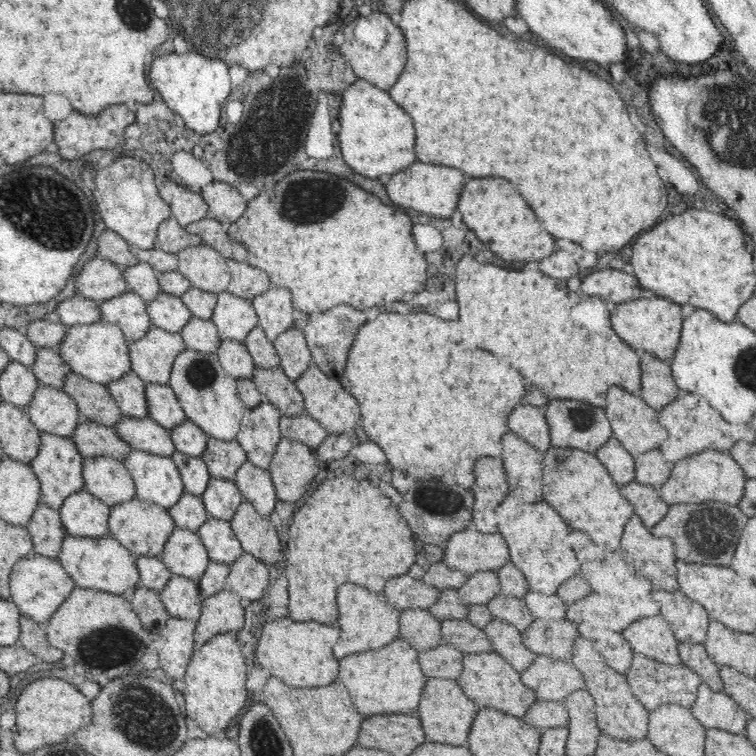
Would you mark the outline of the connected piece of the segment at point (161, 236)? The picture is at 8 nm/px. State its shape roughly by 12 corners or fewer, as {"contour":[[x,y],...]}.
{"contour":[[171,217],[159,226],[155,247],[176,255],[199,246]]}

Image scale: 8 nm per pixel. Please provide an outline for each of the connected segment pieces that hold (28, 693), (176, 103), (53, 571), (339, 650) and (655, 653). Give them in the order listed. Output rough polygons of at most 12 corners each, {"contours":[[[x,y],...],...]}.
{"contours":[[[35,679],[14,704],[18,728],[59,743],[90,724],[68,682]],[[190,50],[152,60],[146,78],[186,126],[218,128],[229,64]],[[34,554],[9,577],[10,600],[45,623],[77,586],[57,559]],[[338,588],[338,660],[400,636],[381,592]],[[661,614],[622,634],[634,652],[682,664],[677,636]]]}

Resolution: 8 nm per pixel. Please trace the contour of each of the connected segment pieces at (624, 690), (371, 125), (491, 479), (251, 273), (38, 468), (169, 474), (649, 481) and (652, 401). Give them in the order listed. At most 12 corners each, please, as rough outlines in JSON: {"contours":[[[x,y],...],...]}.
{"contours":[[[577,636],[569,662],[593,697],[602,735],[648,736],[649,711],[594,642]],[[357,79],[344,92],[339,146],[368,178],[417,161],[412,118]],[[478,460],[474,512],[490,510],[509,488],[502,460]],[[227,259],[227,289],[252,301],[271,286],[264,270]],[[40,431],[29,463],[40,504],[60,510],[85,489],[84,458],[72,438]],[[172,457],[123,460],[136,497],[172,508],[185,487]],[[658,448],[634,456],[635,481],[660,488],[672,465]],[[639,352],[640,396],[656,411],[678,398],[667,361]]]}

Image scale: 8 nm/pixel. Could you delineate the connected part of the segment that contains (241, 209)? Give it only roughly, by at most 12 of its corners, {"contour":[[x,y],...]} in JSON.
{"contour":[[215,180],[200,193],[208,219],[227,225],[246,212],[247,200]]}

